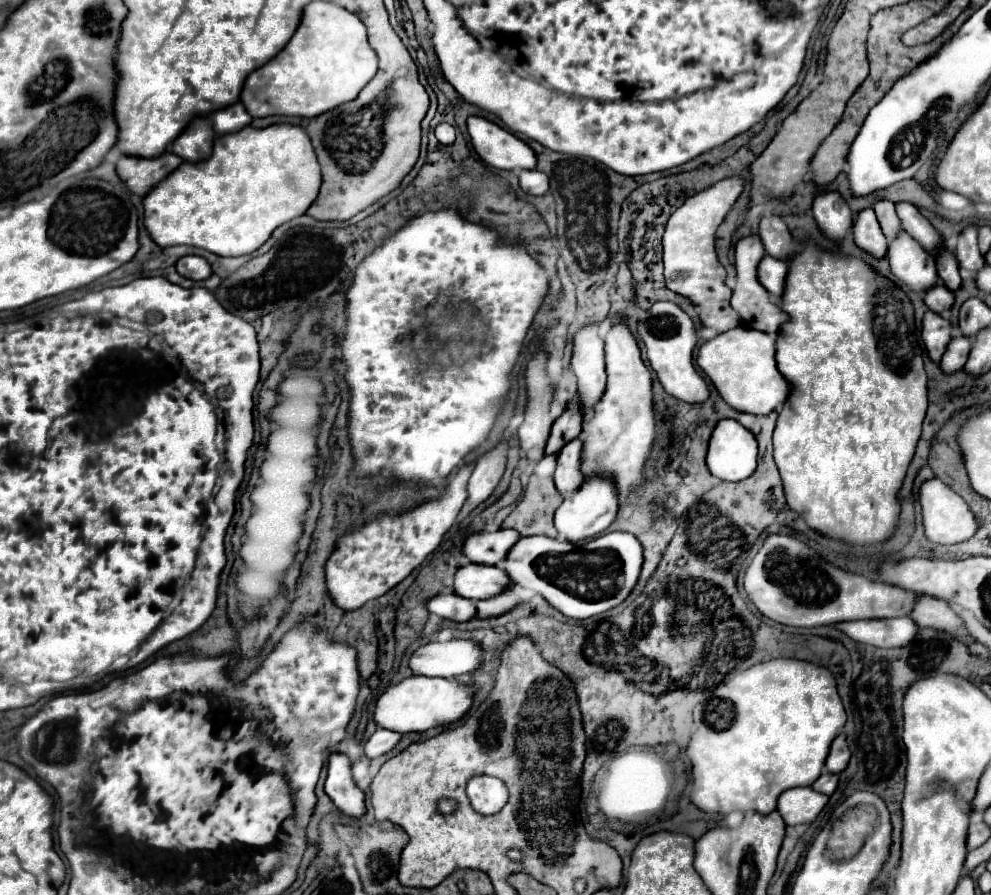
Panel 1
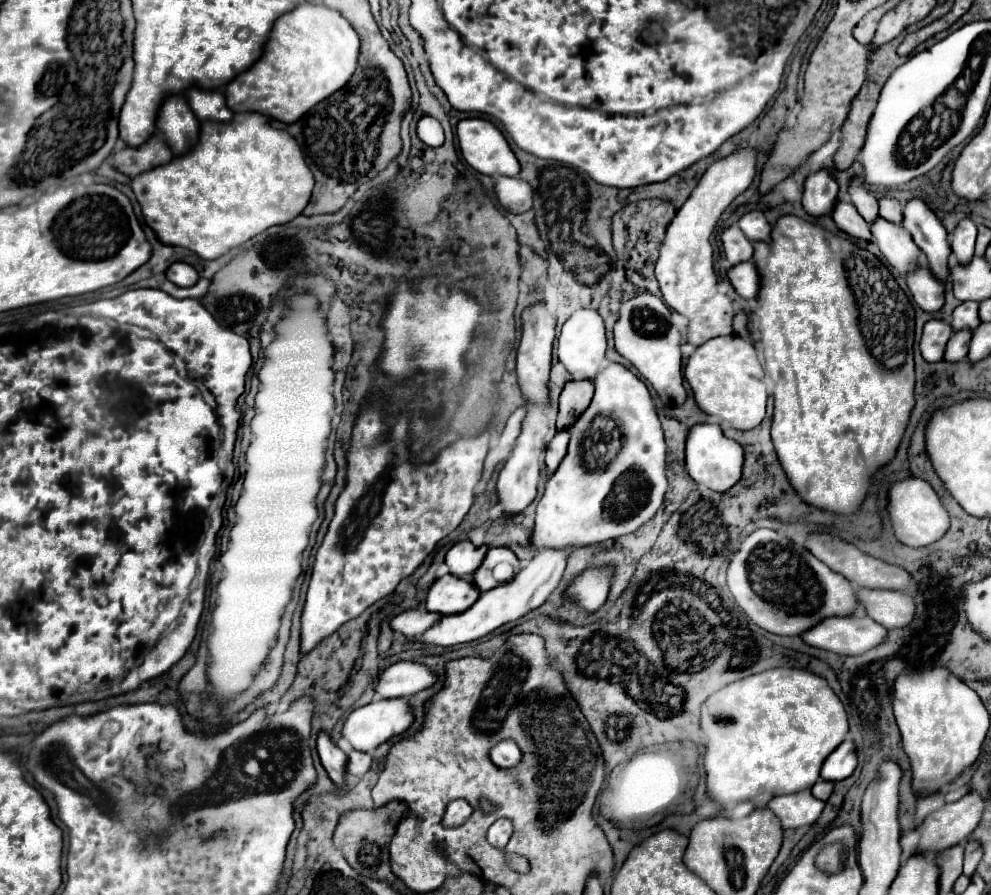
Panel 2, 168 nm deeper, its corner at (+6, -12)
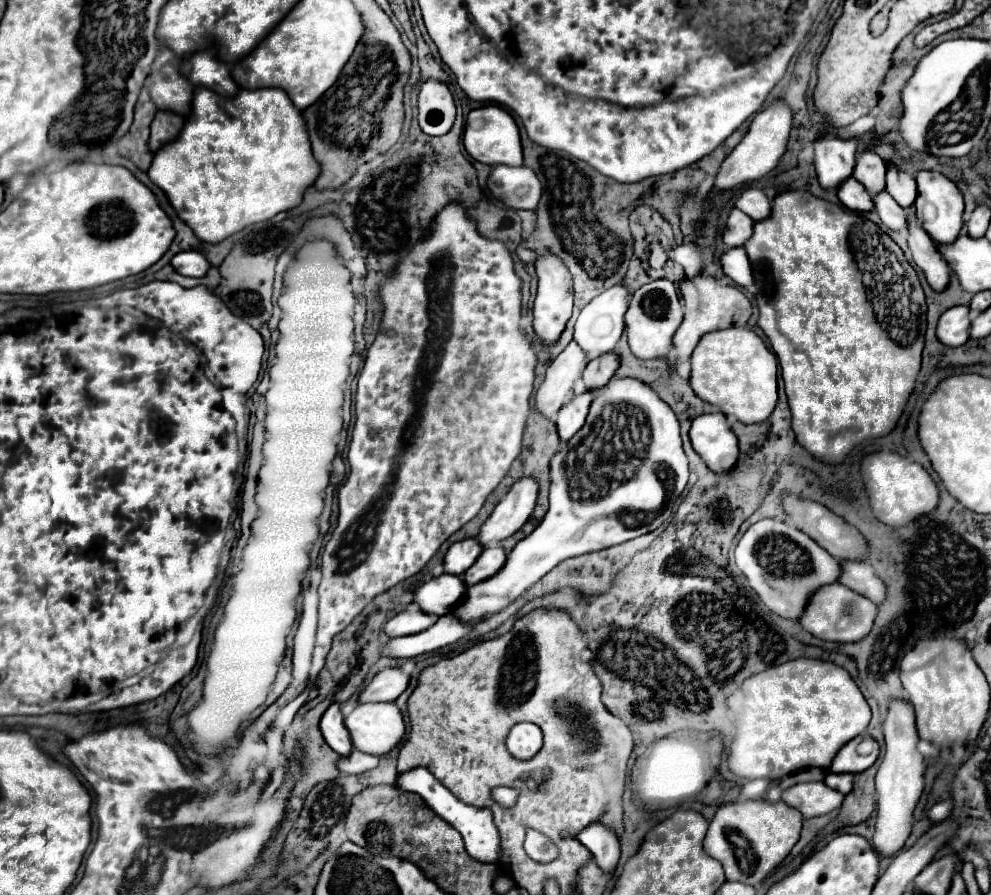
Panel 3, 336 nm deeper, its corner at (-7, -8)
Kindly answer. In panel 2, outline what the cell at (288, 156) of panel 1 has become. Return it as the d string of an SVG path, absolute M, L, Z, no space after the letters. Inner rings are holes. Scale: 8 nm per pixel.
M236 112L230 122L200 122L200 140L192 152L174 156L168 164L156 166L132 178L132 190L142 206L146 224L164 240L164 244L184 246L204 260L214 260L230 248L250 240L262 230L294 220L306 208L314 176L304 164L296 140L270 126L270 118L258 112Z

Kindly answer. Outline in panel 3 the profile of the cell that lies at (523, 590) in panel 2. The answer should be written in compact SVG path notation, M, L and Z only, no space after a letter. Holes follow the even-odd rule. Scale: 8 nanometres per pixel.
M611 378L605 392L593 398L589 416L583 424L583 428L567 442L567 454L555 454L551 460L551 488L549 488L549 510L545 518L539 522L539 526L523 538L507 556L505 566L499 574L491 576L489 580L483 580L475 586L467 588L465 600L455 608L455 612L441 616L431 628L403 638L391 638L387 644L387 654L397 658L413 658L421 656L433 650L439 650L443 646L455 644L461 638L465 638L481 620L471 618L485 618L487 614L497 614L503 608L507 608L515 598L519 598L527 588L537 584L551 568L555 568L561 560L589 554L595 550L611 548L617 544L623 544L627 540L633 540L637 536L643 536L655 528L659 528L671 514L673 506L679 500L687 478L687 456L681 448L681 436L679 436L679 422L675 412L641 380L629 380L629 378Z

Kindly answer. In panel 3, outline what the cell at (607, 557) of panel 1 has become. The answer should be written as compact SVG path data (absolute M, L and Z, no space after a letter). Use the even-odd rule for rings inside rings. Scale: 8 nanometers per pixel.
M501 546L485 548L481 558L477 558L477 562L465 572L465 578L463 578L465 584L473 586L479 580L487 580L489 576L495 576L503 568L505 558L507 558L507 552Z

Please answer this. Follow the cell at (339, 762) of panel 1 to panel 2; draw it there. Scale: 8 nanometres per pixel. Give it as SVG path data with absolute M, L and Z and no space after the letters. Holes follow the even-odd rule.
M328 732L318 734L318 754L322 760L322 766L326 768L328 776L336 782L342 784L344 778L344 764L346 764L346 754L332 742Z

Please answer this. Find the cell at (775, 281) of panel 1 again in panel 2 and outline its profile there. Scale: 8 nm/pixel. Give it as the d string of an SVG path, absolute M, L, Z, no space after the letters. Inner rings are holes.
M740 262L728 270L728 278L736 290L738 296L742 298L756 298L756 288L758 288L758 276L756 276L756 266L752 262Z

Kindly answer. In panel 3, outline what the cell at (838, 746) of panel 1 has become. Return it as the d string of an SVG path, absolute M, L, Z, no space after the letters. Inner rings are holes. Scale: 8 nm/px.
M859 734L851 742L847 742L835 756L831 764L831 772L849 772L857 774L873 766L879 756L879 746L869 734Z

